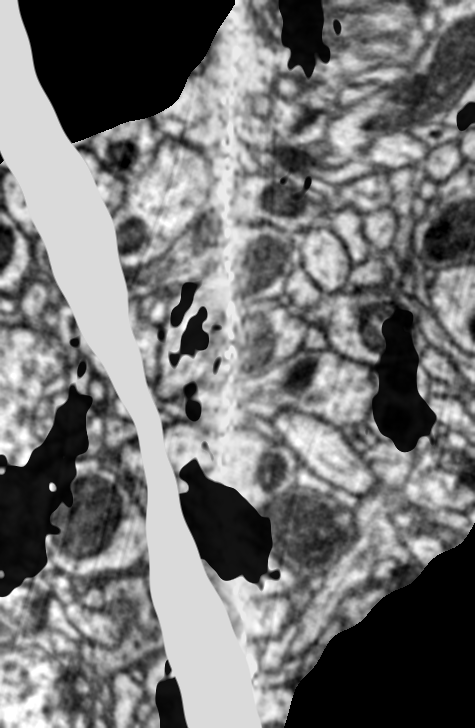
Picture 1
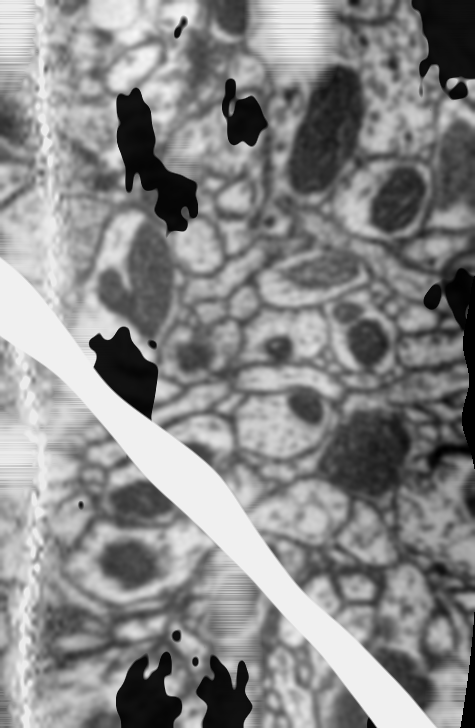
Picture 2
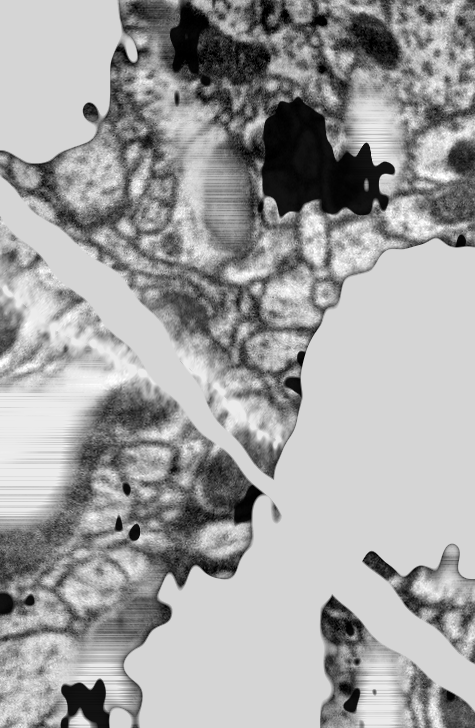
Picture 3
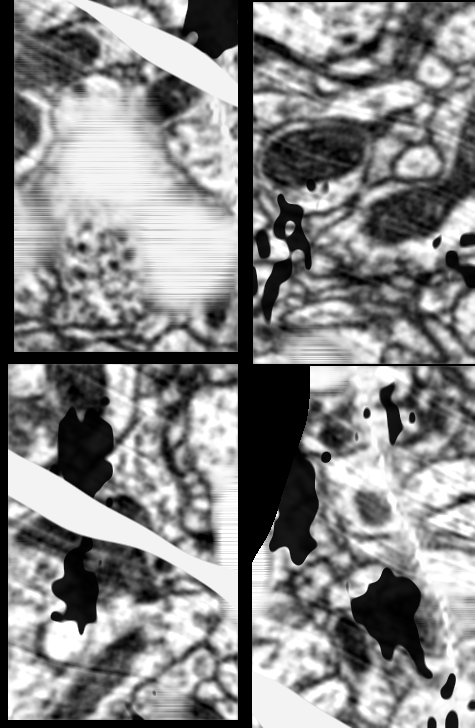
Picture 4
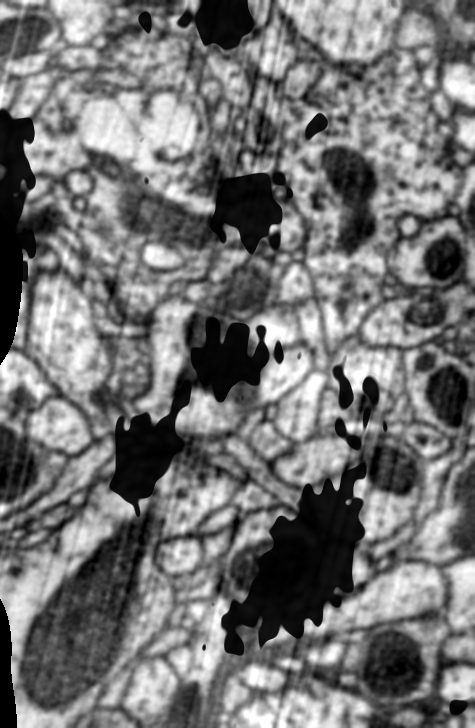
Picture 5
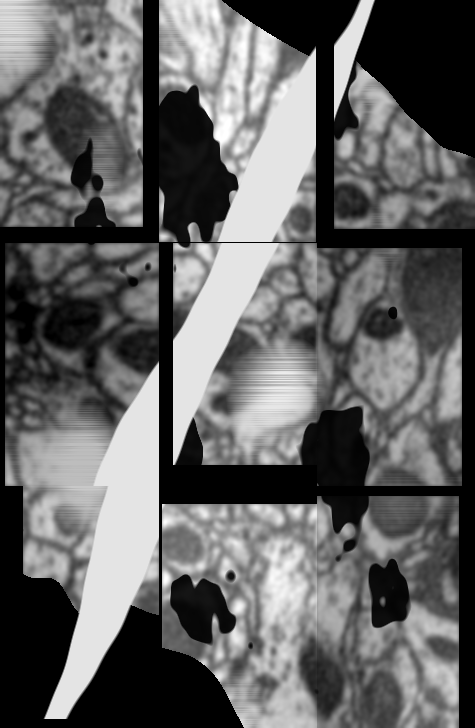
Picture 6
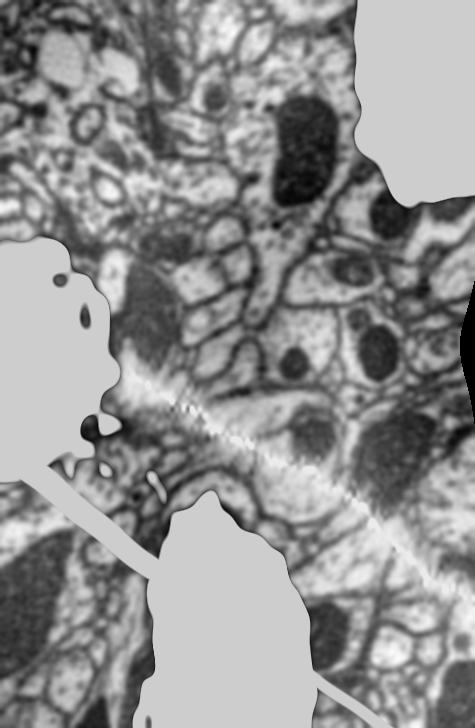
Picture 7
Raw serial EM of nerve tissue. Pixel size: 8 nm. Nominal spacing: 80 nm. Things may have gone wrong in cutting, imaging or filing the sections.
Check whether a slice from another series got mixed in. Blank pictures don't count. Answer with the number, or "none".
none

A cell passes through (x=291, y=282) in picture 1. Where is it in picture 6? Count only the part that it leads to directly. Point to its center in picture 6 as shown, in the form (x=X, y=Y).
(x=260, y=305)

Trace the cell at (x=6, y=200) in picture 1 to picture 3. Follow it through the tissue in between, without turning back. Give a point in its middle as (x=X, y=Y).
(x=48, y=292)

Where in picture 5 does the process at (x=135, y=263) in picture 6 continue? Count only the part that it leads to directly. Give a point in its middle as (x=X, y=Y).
(x=309, y=313)

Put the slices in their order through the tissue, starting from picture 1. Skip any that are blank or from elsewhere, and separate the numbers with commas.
1, 6, 2, 7, 5, 3, 4

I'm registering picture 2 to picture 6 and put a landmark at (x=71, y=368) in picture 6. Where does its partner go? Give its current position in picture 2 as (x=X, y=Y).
(x=117, y=207)

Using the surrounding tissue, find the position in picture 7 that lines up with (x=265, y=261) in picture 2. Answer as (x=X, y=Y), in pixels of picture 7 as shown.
(x=275, y=265)

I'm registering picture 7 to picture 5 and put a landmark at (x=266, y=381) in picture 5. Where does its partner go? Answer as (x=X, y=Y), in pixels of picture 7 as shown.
(x=183, y=334)

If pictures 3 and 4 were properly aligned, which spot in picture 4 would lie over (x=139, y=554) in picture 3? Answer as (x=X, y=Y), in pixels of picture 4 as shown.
(x=422, y=79)

